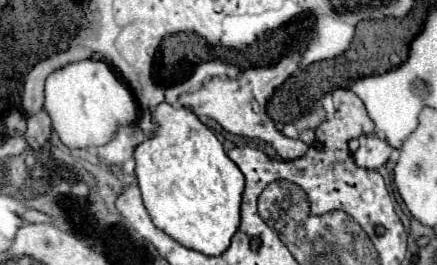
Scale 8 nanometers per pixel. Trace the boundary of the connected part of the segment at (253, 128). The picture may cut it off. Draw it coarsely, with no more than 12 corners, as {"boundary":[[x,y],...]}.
{"boundary":[[304,35],[278,65],[212,79],[180,105],[228,133],[270,143],[286,161],[308,145],[284,137],[268,99],[298,69]]}

